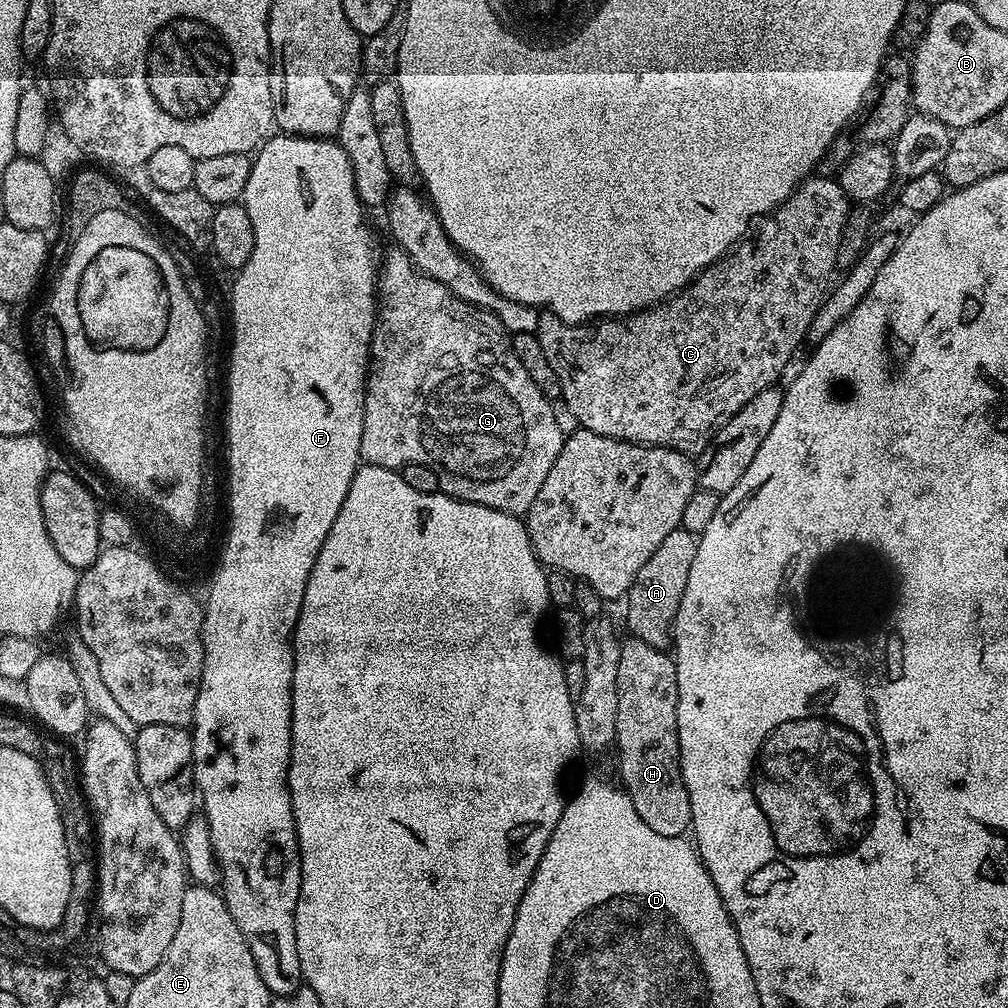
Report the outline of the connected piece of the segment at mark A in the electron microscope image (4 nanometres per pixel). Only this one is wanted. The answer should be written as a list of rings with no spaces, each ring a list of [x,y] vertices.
[[[679,527],[670,530],[658,550],[650,554],[646,566],[638,570],[631,590],[628,591],[628,628],[635,639],[647,642],[649,646],[665,650],[673,647],[672,627],[676,625],[678,606],[682,606],[682,594],[686,590],[686,578],[690,578],[690,566],[694,566],[697,533]]]

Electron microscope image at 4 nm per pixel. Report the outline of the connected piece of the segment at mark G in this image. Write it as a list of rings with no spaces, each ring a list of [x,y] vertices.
[[[392,250],[389,256],[387,253],[383,257],[378,277],[378,319],[372,331],[372,351],[364,389],[364,417],[360,443],[360,459],[364,464],[397,470],[403,468],[405,464],[430,466],[430,470],[438,474],[440,491],[445,496],[490,506],[494,510],[508,512],[511,516],[523,517],[530,510],[534,498],[538,498],[538,490],[542,490],[542,482],[546,482],[546,474],[550,474],[550,466],[554,466],[554,458],[558,458],[564,445],[566,433],[558,430],[558,422],[554,422],[552,405],[553,401],[544,396],[542,390],[534,386],[534,382],[530,382],[530,374],[526,374],[522,362],[518,362],[514,354],[509,332],[495,314],[470,302],[462,302],[462,298],[446,290],[442,282],[430,278],[425,272],[419,272],[405,252]]]

